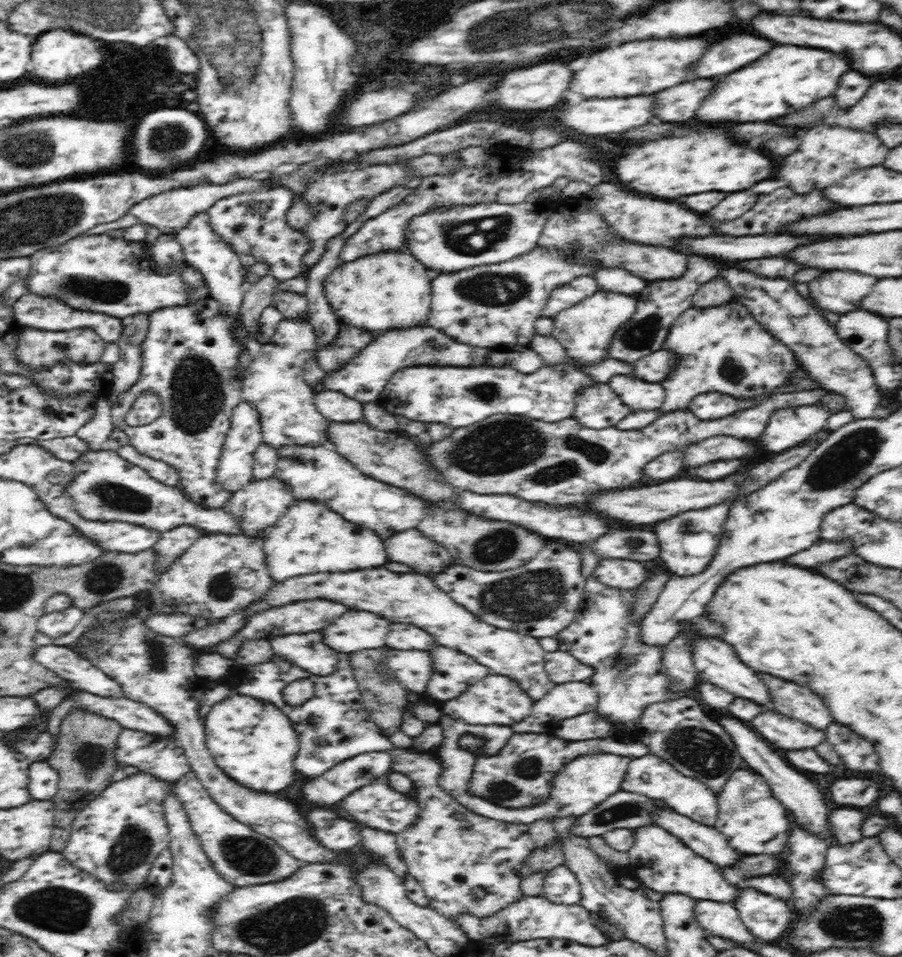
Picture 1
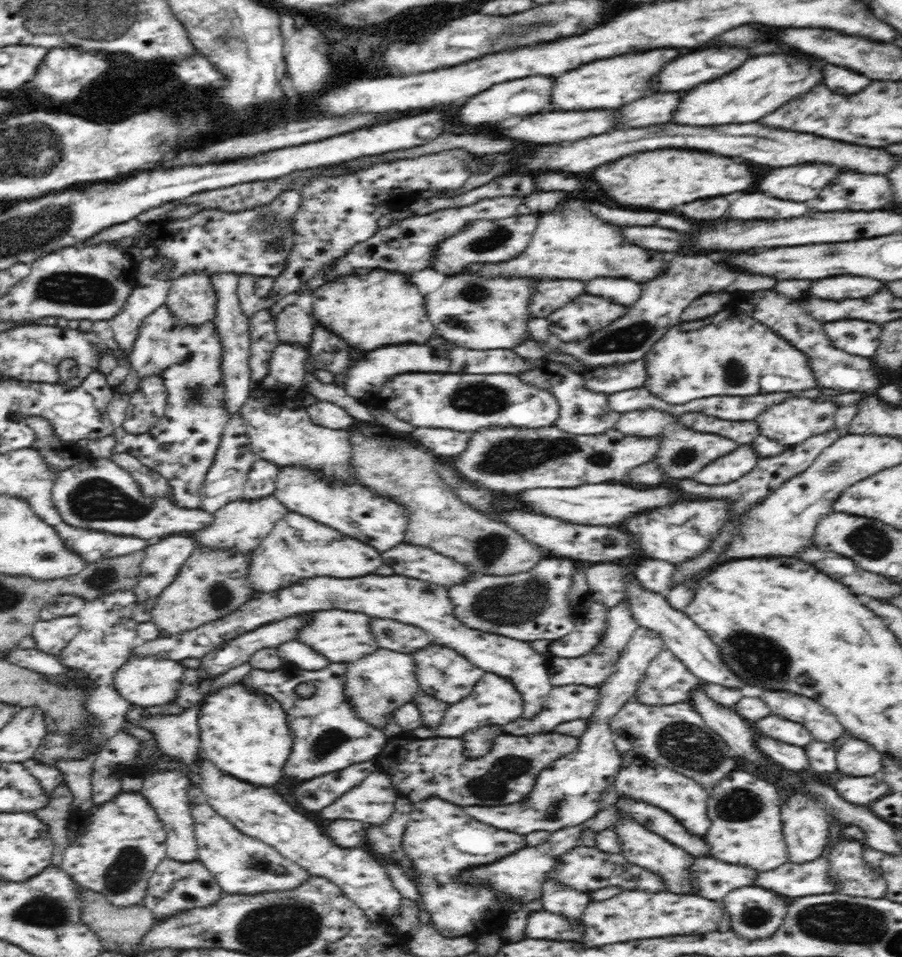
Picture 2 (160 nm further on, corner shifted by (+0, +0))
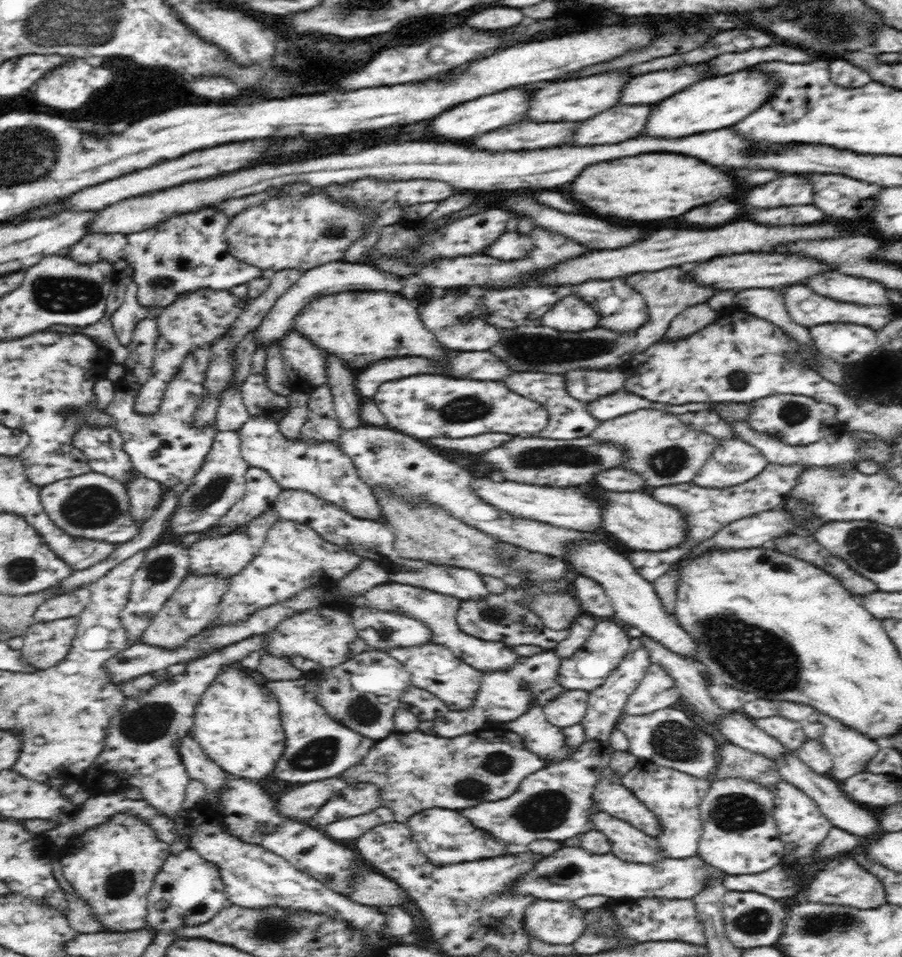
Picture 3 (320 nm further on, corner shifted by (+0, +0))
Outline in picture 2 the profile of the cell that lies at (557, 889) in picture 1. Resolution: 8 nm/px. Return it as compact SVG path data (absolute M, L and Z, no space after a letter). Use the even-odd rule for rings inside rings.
M553 878L545 880L542 889L543 910L561 914L568 920L581 920L584 908L591 902L588 893L574 890Z

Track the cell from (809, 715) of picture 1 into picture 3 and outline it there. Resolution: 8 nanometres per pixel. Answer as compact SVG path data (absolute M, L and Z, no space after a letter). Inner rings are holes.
M780 702L778 710L780 710L779 715L781 717L800 723L802 728L806 728L805 735L808 739L814 739L824 744L824 747L830 752L833 762L832 768L827 776L832 776L834 780L846 780L846 778L850 778L850 776L864 771L864 766L880 750L880 746L874 740L870 740L868 736L864 736L864 734L860 734L860 732L844 726L839 720L827 714L822 714L822 712L818 712L818 710L811 706L806 706L806 704ZM808 728L812 728L812 730L808 730Z

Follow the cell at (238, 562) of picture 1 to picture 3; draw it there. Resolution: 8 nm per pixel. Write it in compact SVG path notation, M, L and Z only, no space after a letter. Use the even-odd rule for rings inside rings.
M188 572L184 576L176 592L164 603L164 606L154 616L148 629L143 632L140 641L154 647L175 650L186 645L192 637L200 634L218 616L218 609L222 595L227 593L229 578L222 578L215 574L193 574Z

